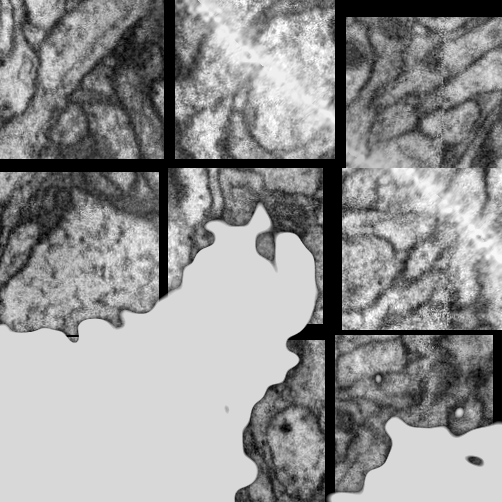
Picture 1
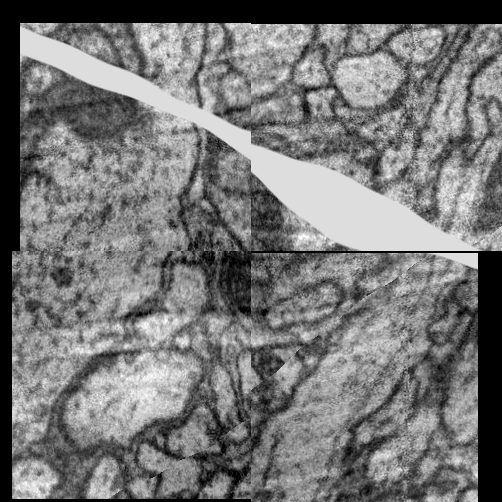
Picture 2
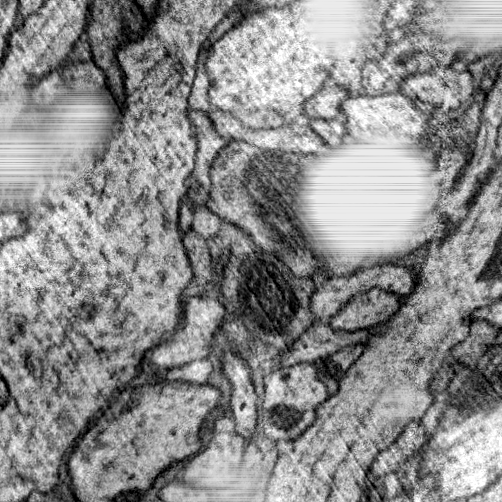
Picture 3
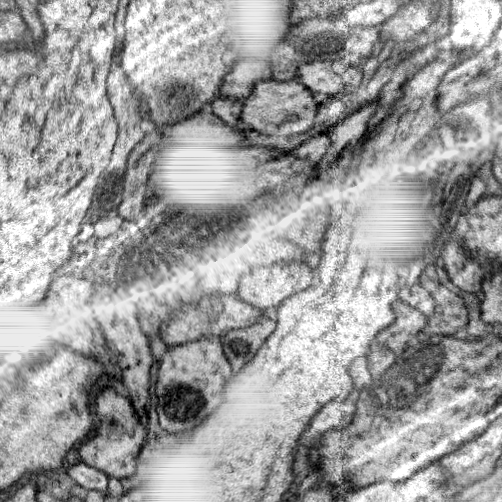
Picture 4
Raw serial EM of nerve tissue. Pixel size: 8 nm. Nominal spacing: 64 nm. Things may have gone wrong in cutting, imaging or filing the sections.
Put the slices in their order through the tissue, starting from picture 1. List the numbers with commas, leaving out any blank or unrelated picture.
1, 2, 3, 4

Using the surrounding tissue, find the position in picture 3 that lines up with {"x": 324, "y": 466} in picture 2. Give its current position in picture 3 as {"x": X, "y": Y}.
{"x": 340, "y": 501}

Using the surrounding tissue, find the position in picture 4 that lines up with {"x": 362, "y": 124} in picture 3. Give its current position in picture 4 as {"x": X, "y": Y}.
{"x": 266, "y": 112}

